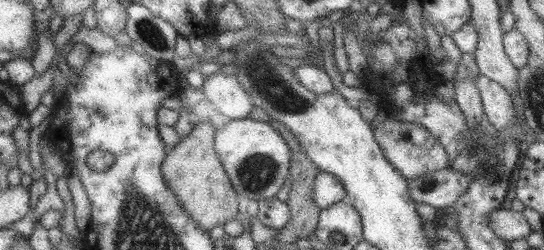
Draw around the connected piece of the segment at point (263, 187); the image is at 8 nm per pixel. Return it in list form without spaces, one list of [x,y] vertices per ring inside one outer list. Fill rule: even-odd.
[[[247,118],[230,120],[214,131],[213,147],[236,195],[247,201],[272,198],[290,174],[290,147],[274,124]]]

